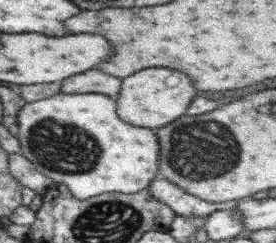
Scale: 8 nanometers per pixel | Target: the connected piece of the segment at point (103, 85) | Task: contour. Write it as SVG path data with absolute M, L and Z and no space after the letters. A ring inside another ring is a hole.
M84 71L60 81L60 93L74 95L74 93L102 93L102 95L116 95L120 89L120 79L104 75L100 71Z

